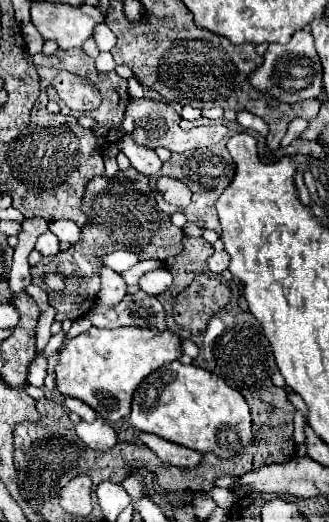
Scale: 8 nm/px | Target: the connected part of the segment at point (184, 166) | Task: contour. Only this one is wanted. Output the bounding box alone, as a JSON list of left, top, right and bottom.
[159,139,235,233]

